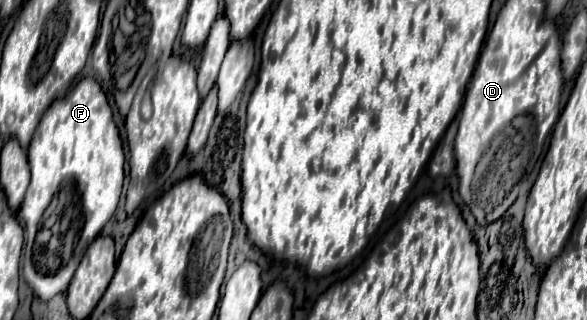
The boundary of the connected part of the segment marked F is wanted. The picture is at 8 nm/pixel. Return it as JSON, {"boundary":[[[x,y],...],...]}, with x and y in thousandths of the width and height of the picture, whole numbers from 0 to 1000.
{"boundary":[[[160,244],[136,250],[116,294],[102,313],[92,313],[89,331],[72,363],[61,419],[48,463],[48,506],[55,531],[55,569],[44,600],[41,638],[34,650],[34,675],[41,688],[41,788],[37,788],[37,844],[48,894],[68,938],[85,938],[95,919],[112,913],[126,856],[89,856],[72,863],[58,844],[58,819],[51,819],[51,781],[58,763],[58,731],[65,725],[65,694],[78,644],[89,631],[92,606],[99,606],[99,581],[112,556],[126,556],[143,600],[143,656],[147,656],[147,769],[126,775],[126,831],[133,831],[143,781],[153,756],[170,731],[177,700],[198,663],[208,575],[211,575],[211,463],[201,425],[201,400],[191,375],[191,344],[174,288],[170,263]]]}

